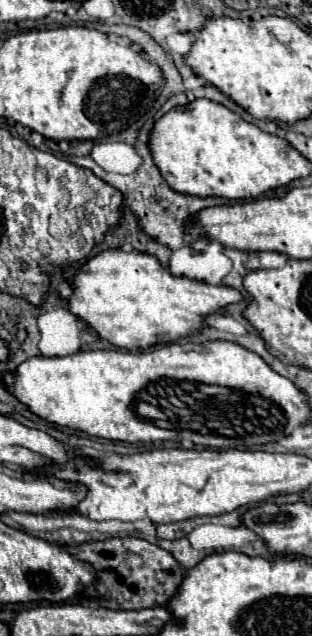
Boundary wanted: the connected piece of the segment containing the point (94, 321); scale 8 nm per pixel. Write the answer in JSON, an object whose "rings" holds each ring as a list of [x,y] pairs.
{"rings":[[[106,249],[94,257],[90,257],[74,275],[72,281],[72,295],[66,299],[70,313],[84,321],[102,341],[108,341],[114,347],[138,351],[148,349],[150,345],[164,343],[164,341],[176,341],[178,337],[190,335],[198,329],[202,329],[202,319],[208,313],[220,311],[228,303],[240,301],[240,293],[232,287],[224,285],[208,285],[202,281],[192,281],[188,277],[176,277],[170,271],[166,271],[160,261],[154,255],[146,253],[124,253],[120,249]]]}

